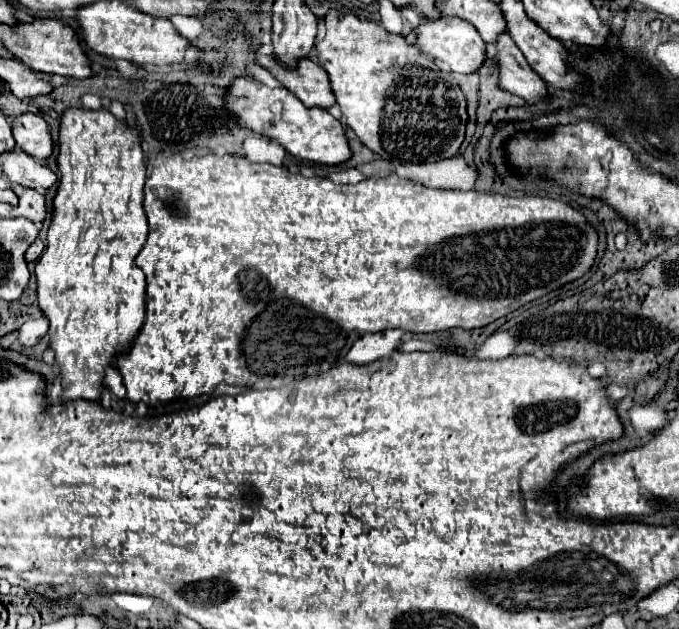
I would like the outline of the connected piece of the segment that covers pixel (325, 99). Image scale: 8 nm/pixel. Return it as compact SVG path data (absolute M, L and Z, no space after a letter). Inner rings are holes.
M256 51L256 61L264 69L268 69L304 105L320 107L320 109L330 109L332 105L336 105L326 71L322 67L314 65L310 59L300 61L296 69L286 69L282 65L278 65L274 55L262 55Z

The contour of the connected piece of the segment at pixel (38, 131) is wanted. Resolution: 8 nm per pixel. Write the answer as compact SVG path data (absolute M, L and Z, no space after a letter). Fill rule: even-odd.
M24 113L16 117L12 121L12 133L16 145L28 155L32 155L36 161L46 161L54 151L54 141L48 123L34 113Z

